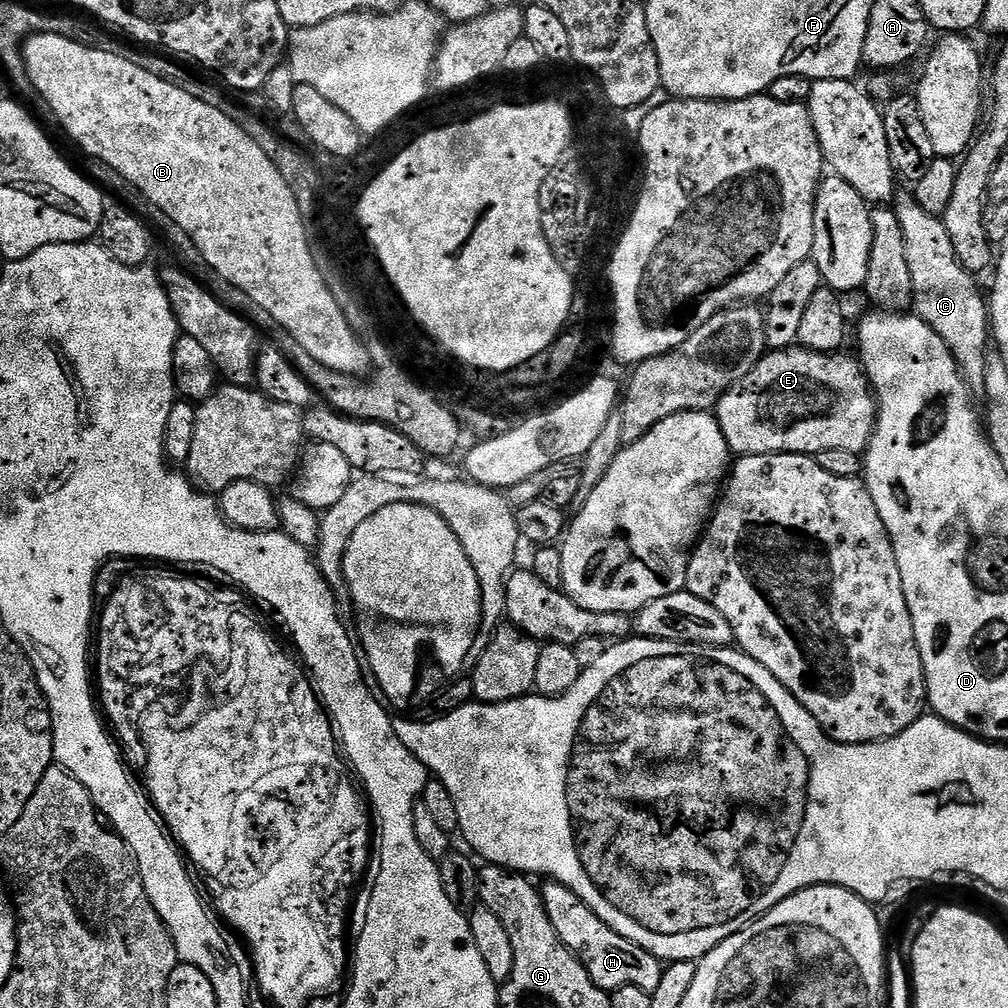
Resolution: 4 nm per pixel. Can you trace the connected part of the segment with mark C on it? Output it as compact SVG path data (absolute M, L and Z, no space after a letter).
M901 191L895 197L894 207L902 235L906 242L906 262L910 266L910 279L914 282L912 302L914 315L922 318L942 342L954 354L954 362L964 375L969 389L980 390L984 387L986 366L990 355L990 304L976 285L977 277L962 266L958 254L954 254L954 242L946 234L943 219L934 214L926 214L918 206L911 191Z

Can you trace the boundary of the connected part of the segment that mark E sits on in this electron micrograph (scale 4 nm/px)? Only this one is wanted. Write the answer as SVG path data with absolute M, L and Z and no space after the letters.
M799 346L769 351L746 374L744 380L716 403L714 415L728 443L729 453L761 456L767 452L800 452L817 457L828 450L846 450L863 454L868 451L872 431L876 429L876 397L859 359L845 354L811 352Z

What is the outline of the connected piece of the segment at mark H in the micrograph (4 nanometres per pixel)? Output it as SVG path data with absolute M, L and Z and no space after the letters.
M555 882L545 883L540 888L540 897L546 906L546 914L550 917L558 938L580 959L582 966L594 978L594 982L605 992L611 994L618 986L639 986L640 989L654 993L664 977L665 965L654 954L647 952L642 946L622 938L574 890Z

